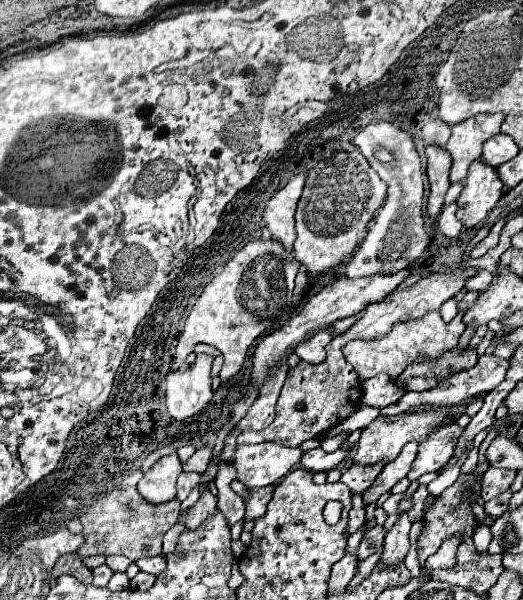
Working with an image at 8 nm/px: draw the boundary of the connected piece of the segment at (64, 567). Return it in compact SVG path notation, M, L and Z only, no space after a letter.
M67 554L67 556L61 556L57 562L55 562L55 568L53 568L53 580L61 574L71 574L75 576L77 580L81 580L83 584L91 584L93 576L91 576L91 570L87 566L83 566L81 558L77 554Z

